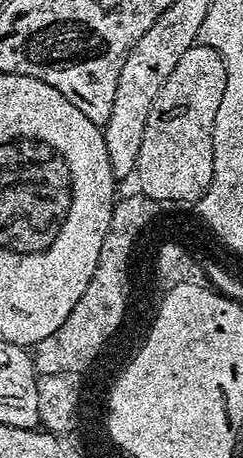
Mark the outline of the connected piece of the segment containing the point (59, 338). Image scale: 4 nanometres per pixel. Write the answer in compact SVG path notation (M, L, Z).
M134 191L123 198L120 196L114 202L111 222L106 236L103 237L99 260L96 262L97 273L91 287L84 290L83 296L76 302L75 308L56 334L34 344L33 366L40 376L64 371L83 371L99 351L101 343L117 327L125 307L127 291L133 286L131 259L134 251L137 250L137 243L131 240L131 237L138 242L144 234L144 229L154 224L154 220L149 217L149 211L151 211L151 205L155 203L153 198L147 197L140 191Z

